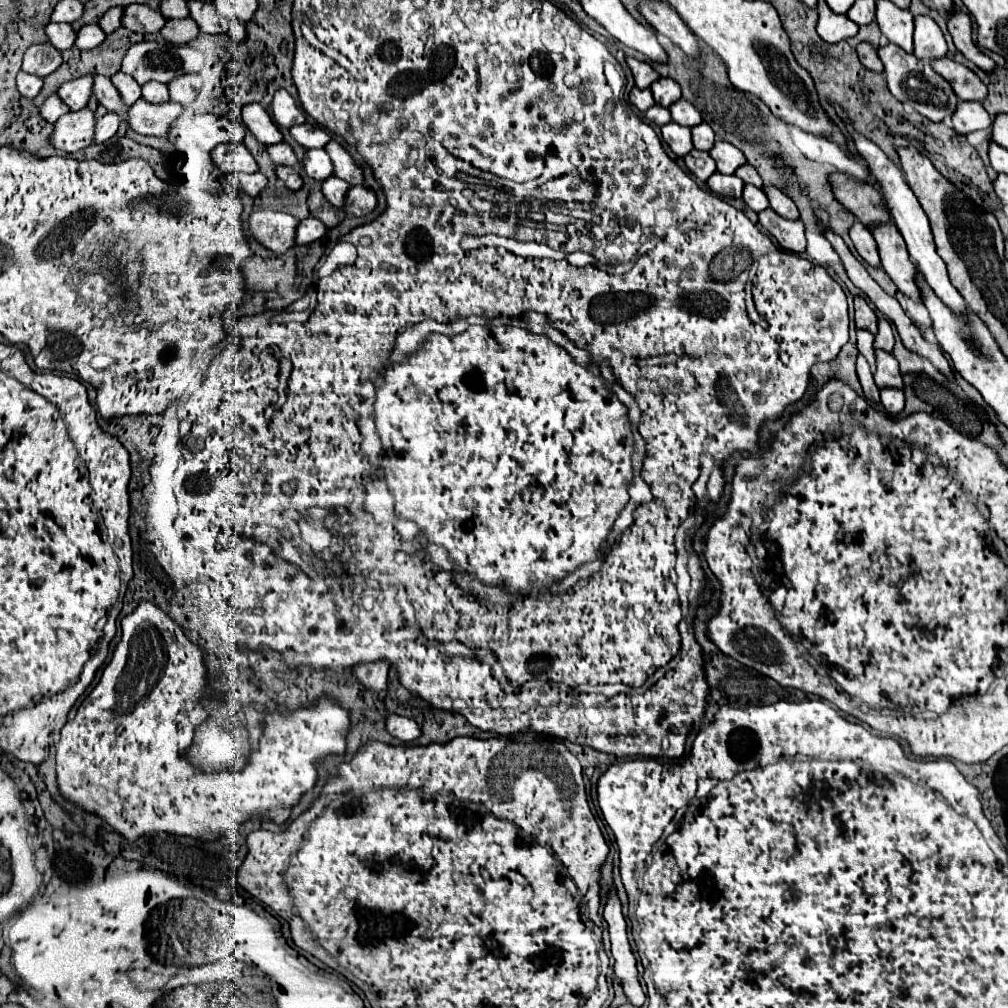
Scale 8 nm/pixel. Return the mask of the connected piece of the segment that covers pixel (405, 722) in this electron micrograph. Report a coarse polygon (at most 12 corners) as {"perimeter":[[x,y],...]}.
{"perimeter":[[387,714],[385,730],[401,742],[421,736],[415,720]]}

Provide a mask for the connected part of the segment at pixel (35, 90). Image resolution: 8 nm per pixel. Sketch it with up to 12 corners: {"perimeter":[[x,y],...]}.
{"perimeter":[[19,72],[17,92],[35,98],[43,86],[39,76]]}

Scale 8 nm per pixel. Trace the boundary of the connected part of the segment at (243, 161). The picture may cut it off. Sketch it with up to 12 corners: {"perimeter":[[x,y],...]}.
{"perimeter":[[237,142],[211,150],[211,162],[225,174],[257,172],[257,162]]}

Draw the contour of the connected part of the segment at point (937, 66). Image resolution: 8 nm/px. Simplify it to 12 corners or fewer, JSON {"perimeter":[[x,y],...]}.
{"perimeter":[[947,56],[931,68],[961,100],[981,102],[987,86],[971,68]]}

